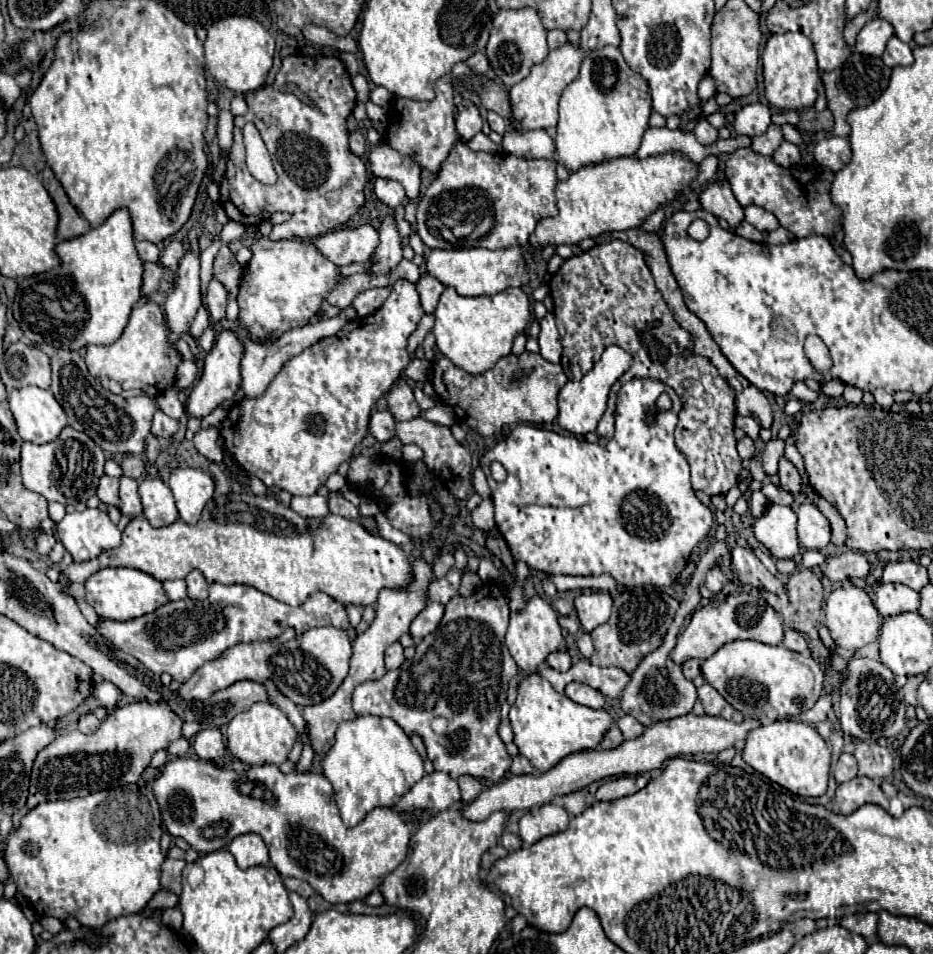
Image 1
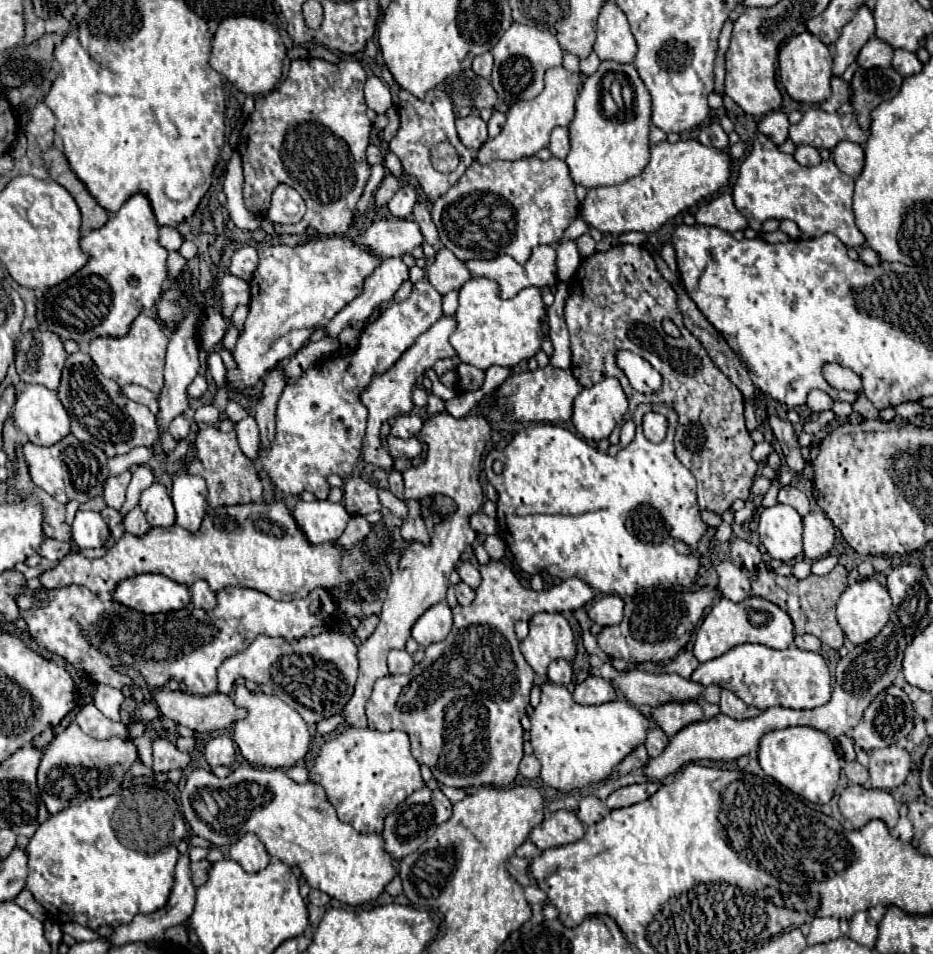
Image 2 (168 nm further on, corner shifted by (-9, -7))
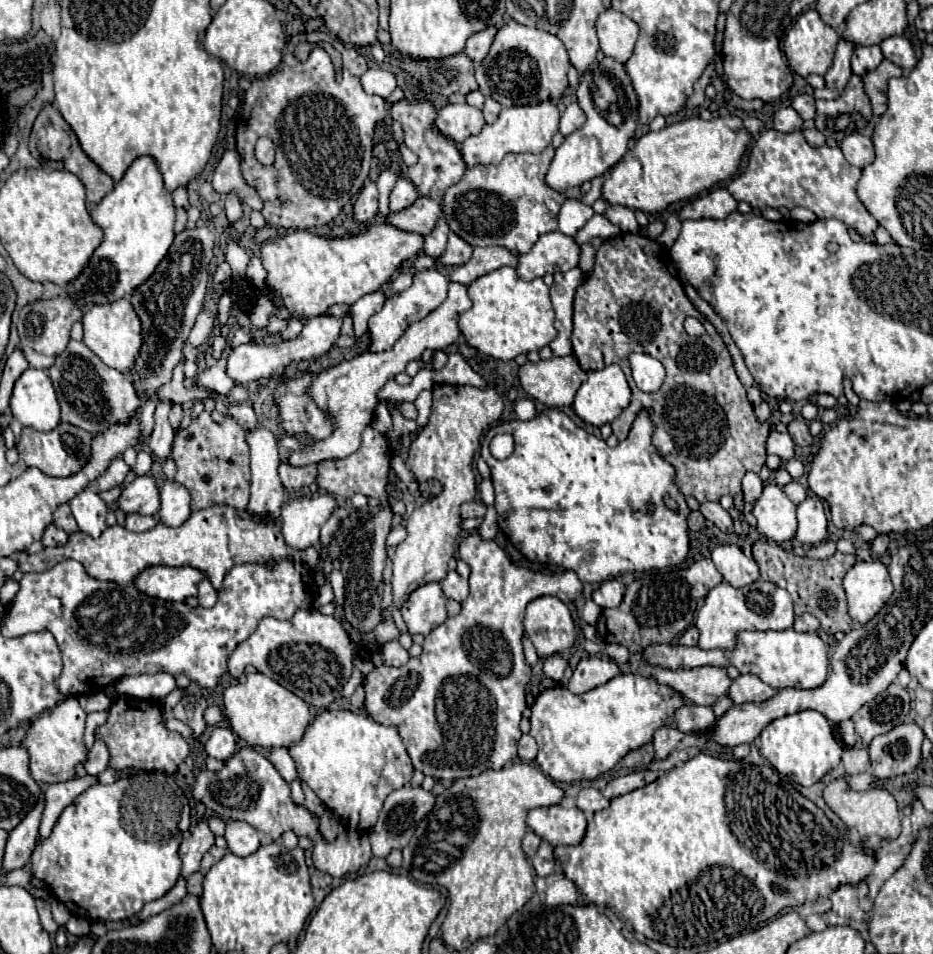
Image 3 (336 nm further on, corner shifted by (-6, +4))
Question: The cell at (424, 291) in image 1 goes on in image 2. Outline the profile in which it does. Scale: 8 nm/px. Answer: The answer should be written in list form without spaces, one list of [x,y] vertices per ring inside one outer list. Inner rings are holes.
[[[445,248],[437,252],[435,262],[427,268],[427,278],[437,292],[447,294],[449,290],[459,290],[471,278],[471,272],[463,260]]]

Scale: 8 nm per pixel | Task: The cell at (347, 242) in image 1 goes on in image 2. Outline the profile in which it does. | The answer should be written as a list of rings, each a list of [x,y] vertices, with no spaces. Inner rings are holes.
[[[393,218],[371,224],[365,234],[353,240],[357,240],[357,244],[365,244],[365,248],[373,248],[381,258],[391,258],[411,254],[415,246],[423,244],[423,234],[415,220]]]

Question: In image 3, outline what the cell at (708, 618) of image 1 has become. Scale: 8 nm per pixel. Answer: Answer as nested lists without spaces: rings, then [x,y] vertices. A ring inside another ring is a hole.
[[[722,581],[708,595],[704,605],[698,609],[696,627],[700,631],[698,647],[700,649],[732,649],[736,643],[738,631],[784,631],[794,623],[792,599],[784,589],[778,589],[768,581],[754,581],[748,587],[736,589],[730,583]]]

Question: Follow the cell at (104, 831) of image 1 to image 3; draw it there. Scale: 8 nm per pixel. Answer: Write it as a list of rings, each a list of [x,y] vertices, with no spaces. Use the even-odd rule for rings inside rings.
[[[142,771],[122,777],[112,785],[96,783],[60,813],[52,833],[46,839],[38,839],[32,851],[30,873],[46,883],[50,893],[54,893],[54,897],[64,903],[72,915],[88,921],[126,921],[146,903],[164,897],[176,885],[180,877],[178,845],[188,827],[188,799],[170,775],[160,771]]]

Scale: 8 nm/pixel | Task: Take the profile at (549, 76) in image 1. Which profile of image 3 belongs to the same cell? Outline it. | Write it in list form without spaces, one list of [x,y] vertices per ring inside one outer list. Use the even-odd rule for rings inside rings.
[[[550,97],[542,103],[528,105],[528,107],[504,107],[492,125],[484,125],[482,131],[474,137],[468,137],[462,143],[462,157],[466,165],[476,163],[494,163],[498,165],[506,153],[540,153],[544,147],[552,143],[552,137],[558,133],[558,99]]]

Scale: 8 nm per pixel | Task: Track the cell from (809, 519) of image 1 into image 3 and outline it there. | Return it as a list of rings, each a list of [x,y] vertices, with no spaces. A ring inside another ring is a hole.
[[[808,497],[798,505],[798,531],[796,541],[802,545],[818,545],[828,539],[828,519],[824,513],[824,505],[818,497]]]

